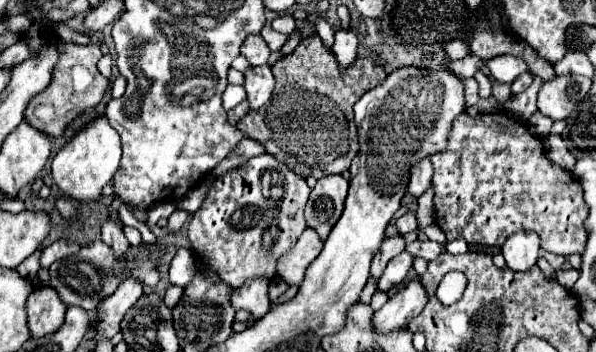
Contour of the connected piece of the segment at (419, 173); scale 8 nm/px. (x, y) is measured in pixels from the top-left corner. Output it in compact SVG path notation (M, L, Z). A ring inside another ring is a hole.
M422 159L412 165L410 169L410 181L408 181L408 193L414 197L420 197L432 181L432 163L430 159Z

